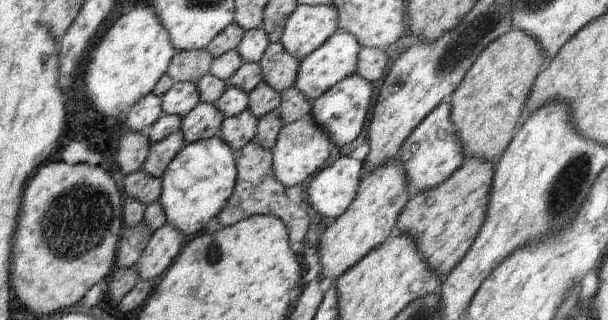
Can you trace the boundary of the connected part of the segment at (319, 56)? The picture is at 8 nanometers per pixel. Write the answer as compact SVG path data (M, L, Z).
M338 30L326 42L322 43L312 54L300 60L300 66L294 86L308 99L320 98L322 93L330 90L337 82L357 72L360 43L349 32Z

